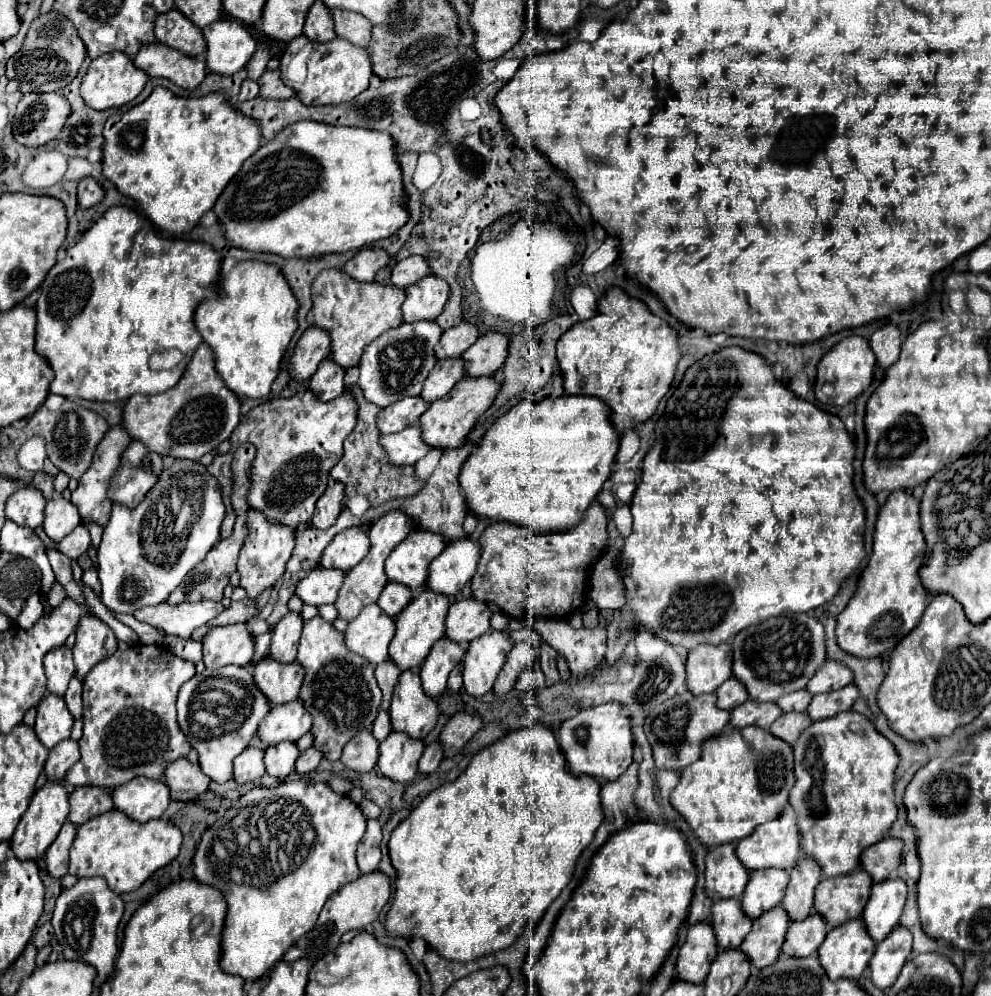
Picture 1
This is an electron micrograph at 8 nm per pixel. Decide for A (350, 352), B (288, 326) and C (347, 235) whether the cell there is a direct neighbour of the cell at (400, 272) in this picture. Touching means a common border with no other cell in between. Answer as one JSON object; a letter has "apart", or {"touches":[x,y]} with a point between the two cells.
{"A":{"touches":[396,286]},"B":"apart","C":"apart"}

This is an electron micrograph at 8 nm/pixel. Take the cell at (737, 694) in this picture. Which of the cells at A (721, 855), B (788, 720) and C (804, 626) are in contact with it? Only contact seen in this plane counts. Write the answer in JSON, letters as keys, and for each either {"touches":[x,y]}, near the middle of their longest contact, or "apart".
{"A":"apart","B":"apart","C":{"touches":[743,685]}}

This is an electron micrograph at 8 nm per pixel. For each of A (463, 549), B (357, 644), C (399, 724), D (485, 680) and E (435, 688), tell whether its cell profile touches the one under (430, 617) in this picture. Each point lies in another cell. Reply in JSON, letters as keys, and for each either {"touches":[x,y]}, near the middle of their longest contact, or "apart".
{"A":{"touches":[439,592]},"B":{"touches":[392,637]},"C":{"touches":[410,669]},"D":"apart","E":{"touches":[430,650]}}

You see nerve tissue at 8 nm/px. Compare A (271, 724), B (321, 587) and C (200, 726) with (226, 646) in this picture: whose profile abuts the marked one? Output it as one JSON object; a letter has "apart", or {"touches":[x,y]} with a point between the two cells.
{"A":"apart","B":"apart","C":{"touches":[229,664]}}

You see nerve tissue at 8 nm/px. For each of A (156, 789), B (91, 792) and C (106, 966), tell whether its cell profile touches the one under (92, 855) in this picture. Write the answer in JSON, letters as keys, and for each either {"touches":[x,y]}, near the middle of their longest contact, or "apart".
{"A":{"touches":[135,819]},"B":{"touches":[95,815]},"C":{"touches":[105,880]}}

